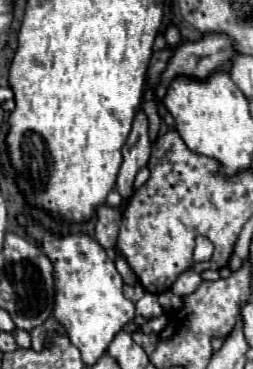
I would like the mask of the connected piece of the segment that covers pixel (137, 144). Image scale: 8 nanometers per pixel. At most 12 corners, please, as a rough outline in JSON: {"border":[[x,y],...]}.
{"border":[[144,112],[136,120],[116,178],[122,200],[134,194],[134,178],[148,164],[152,144]]}

